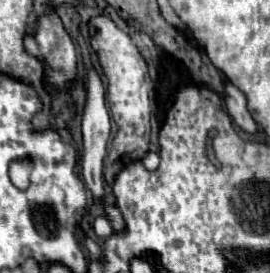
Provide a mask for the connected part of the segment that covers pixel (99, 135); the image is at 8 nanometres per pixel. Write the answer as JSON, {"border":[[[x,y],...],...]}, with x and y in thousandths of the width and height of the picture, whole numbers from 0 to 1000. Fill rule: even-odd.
{"border":[[[352,245],[322,267],[322,370],[307,399],[307,582],[300,626],[352,729],[381,722],[381,575],[404,509],[411,421],[389,392],[389,326]]]}

